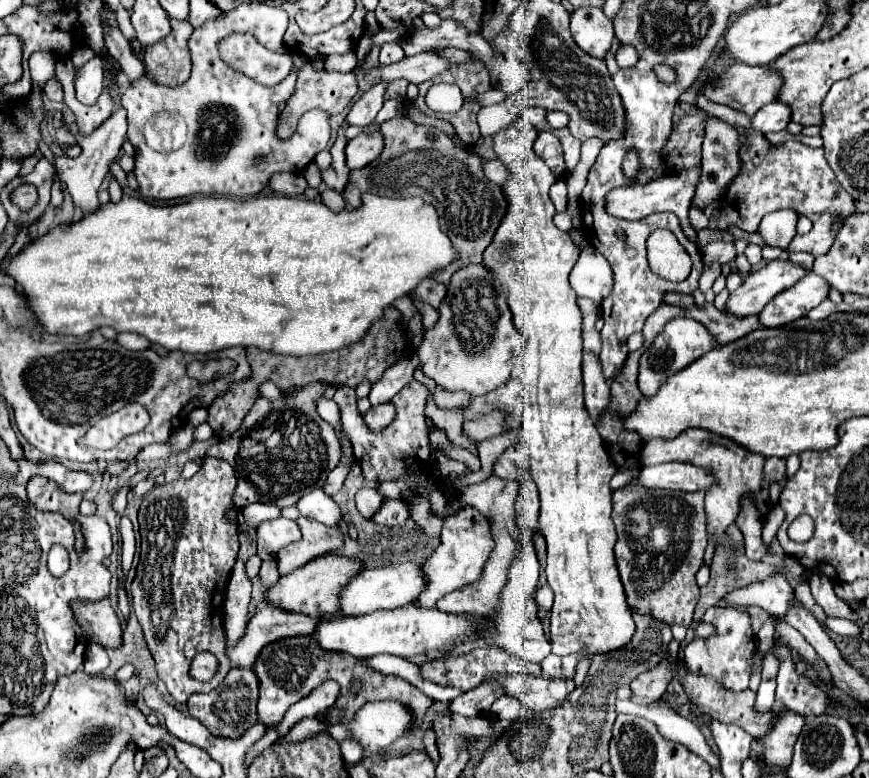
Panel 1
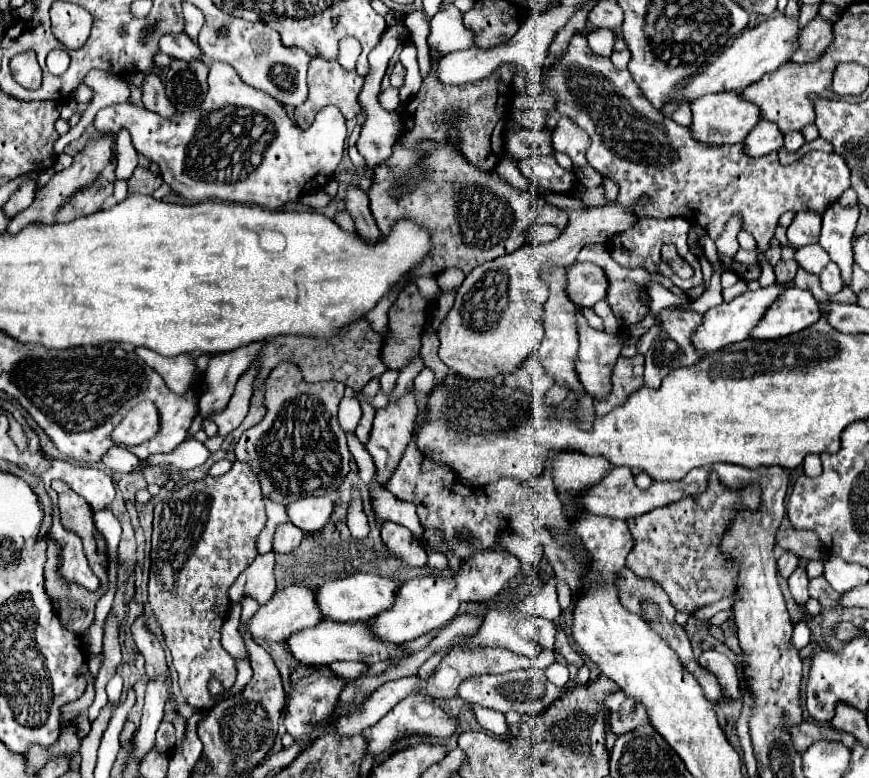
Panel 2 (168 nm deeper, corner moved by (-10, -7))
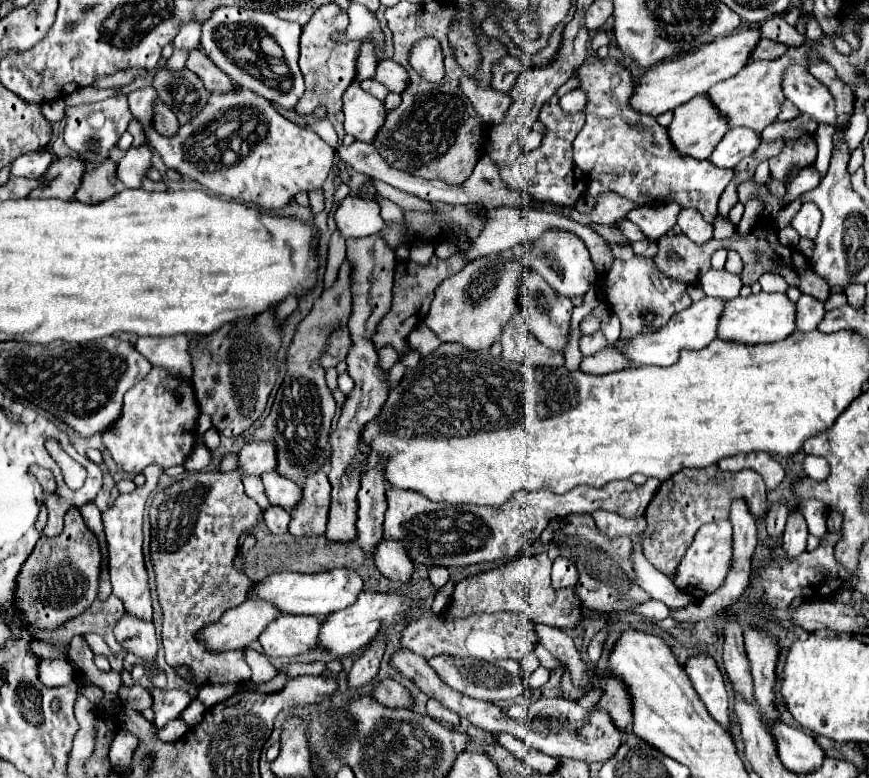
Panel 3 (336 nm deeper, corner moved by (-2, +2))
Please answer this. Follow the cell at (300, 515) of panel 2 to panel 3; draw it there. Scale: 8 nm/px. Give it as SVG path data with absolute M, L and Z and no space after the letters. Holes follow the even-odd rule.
M274 471L262 473L260 479L264 483L264 493L272 505L280 505L280 507L288 509L288 507L296 505L302 497L302 489L294 481L288 481L286 477L280 477Z

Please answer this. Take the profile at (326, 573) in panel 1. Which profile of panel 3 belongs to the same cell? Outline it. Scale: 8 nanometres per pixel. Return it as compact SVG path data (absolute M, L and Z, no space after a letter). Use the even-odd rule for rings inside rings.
M244 601L242 605L228 609L218 623L202 627L198 631L196 639L208 651L236 651L244 649L248 643L256 641L258 635L266 629L270 621L274 621L280 615L274 605L266 601Z

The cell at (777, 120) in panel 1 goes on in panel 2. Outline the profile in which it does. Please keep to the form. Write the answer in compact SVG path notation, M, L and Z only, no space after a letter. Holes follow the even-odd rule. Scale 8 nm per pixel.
M760 120L746 136L744 144L750 156L764 156L770 154L772 150L778 150L784 144L784 134L774 122Z

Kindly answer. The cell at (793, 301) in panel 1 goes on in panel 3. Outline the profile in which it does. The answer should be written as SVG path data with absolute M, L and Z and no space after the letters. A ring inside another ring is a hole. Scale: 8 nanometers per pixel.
M750 293L748 297L736 297L724 303L724 313L720 315L720 325L716 337L722 341L734 341L742 345L774 343L782 341L794 331L794 303L784 293Z

